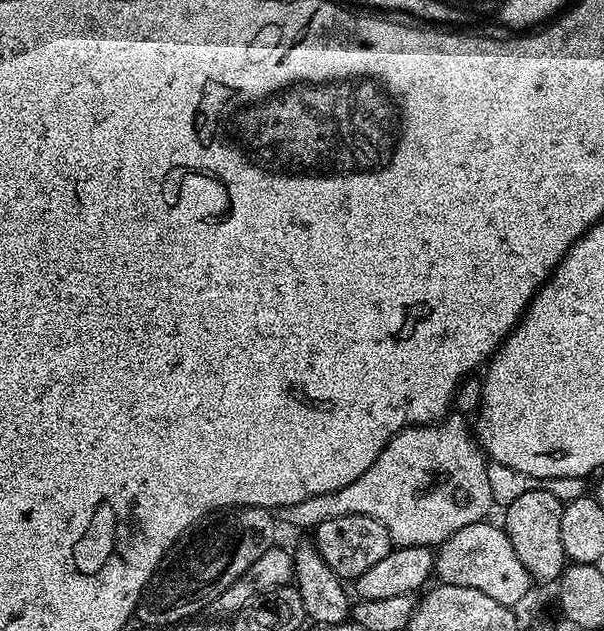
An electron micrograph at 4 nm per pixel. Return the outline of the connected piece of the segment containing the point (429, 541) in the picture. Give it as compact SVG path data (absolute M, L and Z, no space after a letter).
M449 414L439 423L421 423L418 427L407 427L388 442L378 453L378 461L358 477L358 481L350 481L342 489L334 493L322 493L318 497L310 497L298 505L277 507L274 514L277 520L293 523L296 527L315 529L322 521L330 521L334 517L361 515L374 517L382 525L386 525L386 533L390 533L396 547L430 547L439 548L458 529L466 529L466 525L487 520L488 510L492 507L492 479L488 476L489 464L474 434L473 428L460 415Z

